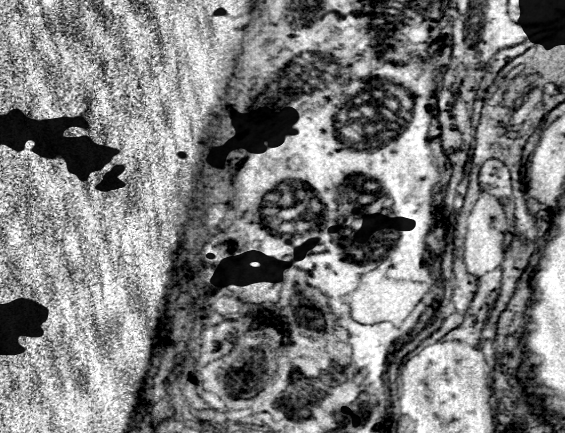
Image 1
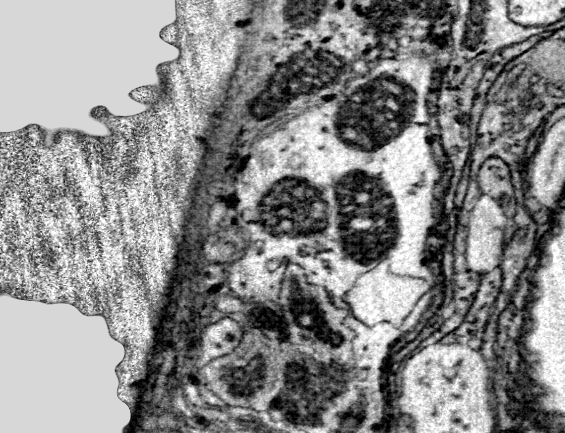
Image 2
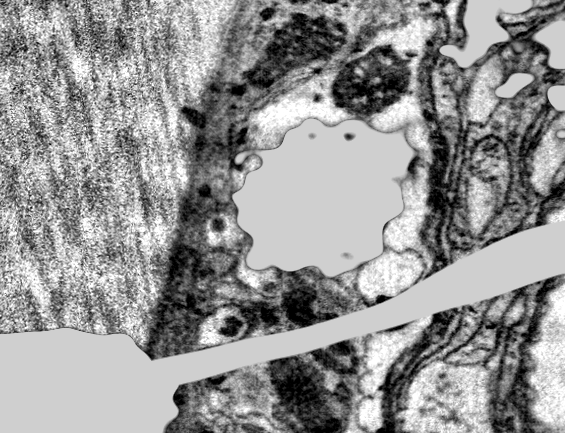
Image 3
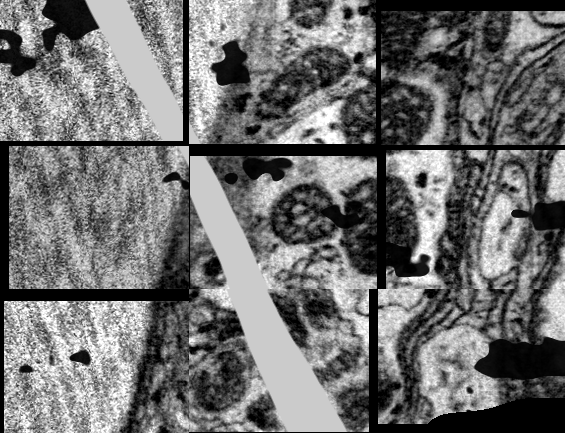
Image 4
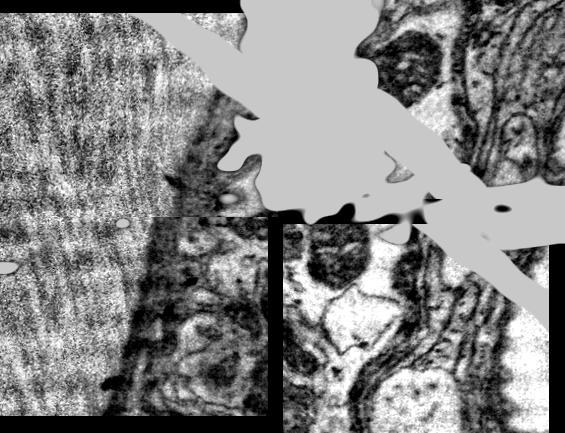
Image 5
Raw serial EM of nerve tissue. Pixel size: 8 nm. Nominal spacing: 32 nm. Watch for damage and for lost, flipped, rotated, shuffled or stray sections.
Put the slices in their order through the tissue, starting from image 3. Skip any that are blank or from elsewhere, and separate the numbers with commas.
3, 5, 2, 1, 4

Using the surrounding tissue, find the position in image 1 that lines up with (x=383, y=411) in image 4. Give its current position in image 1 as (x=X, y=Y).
(x=363, y=431)

